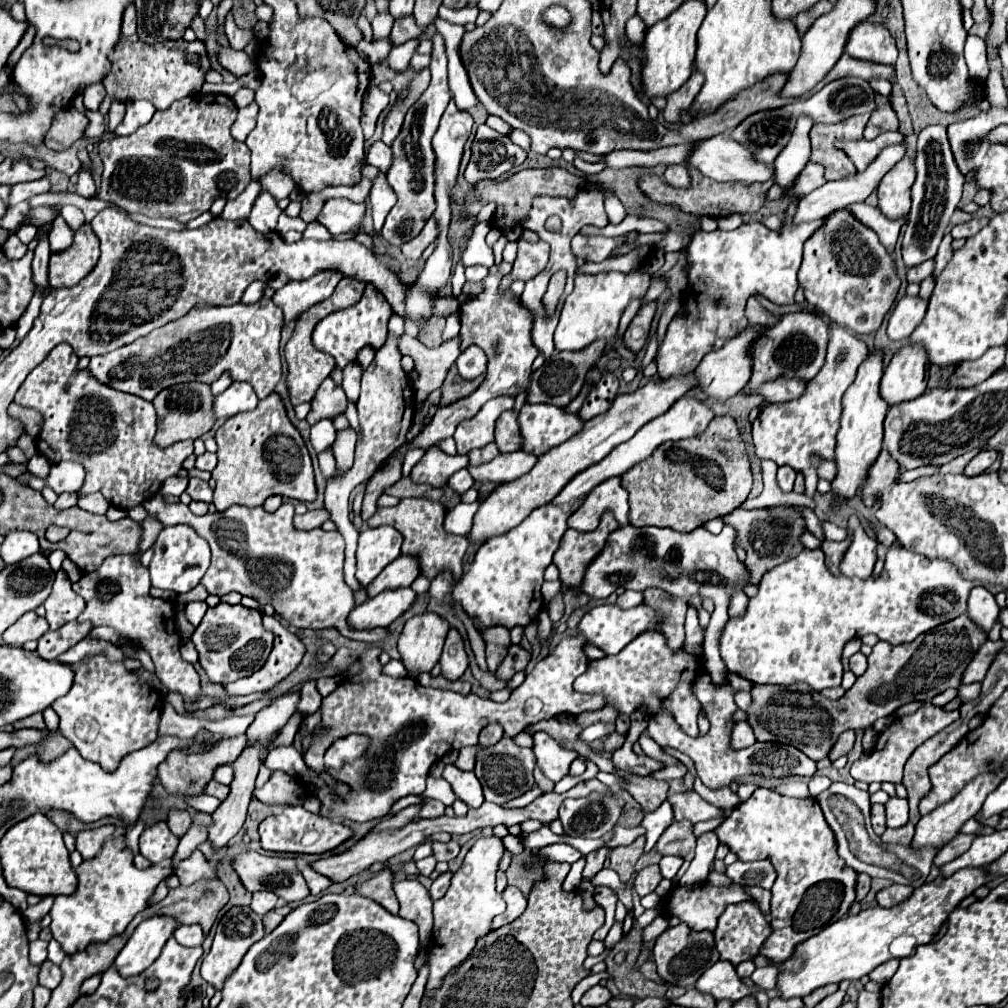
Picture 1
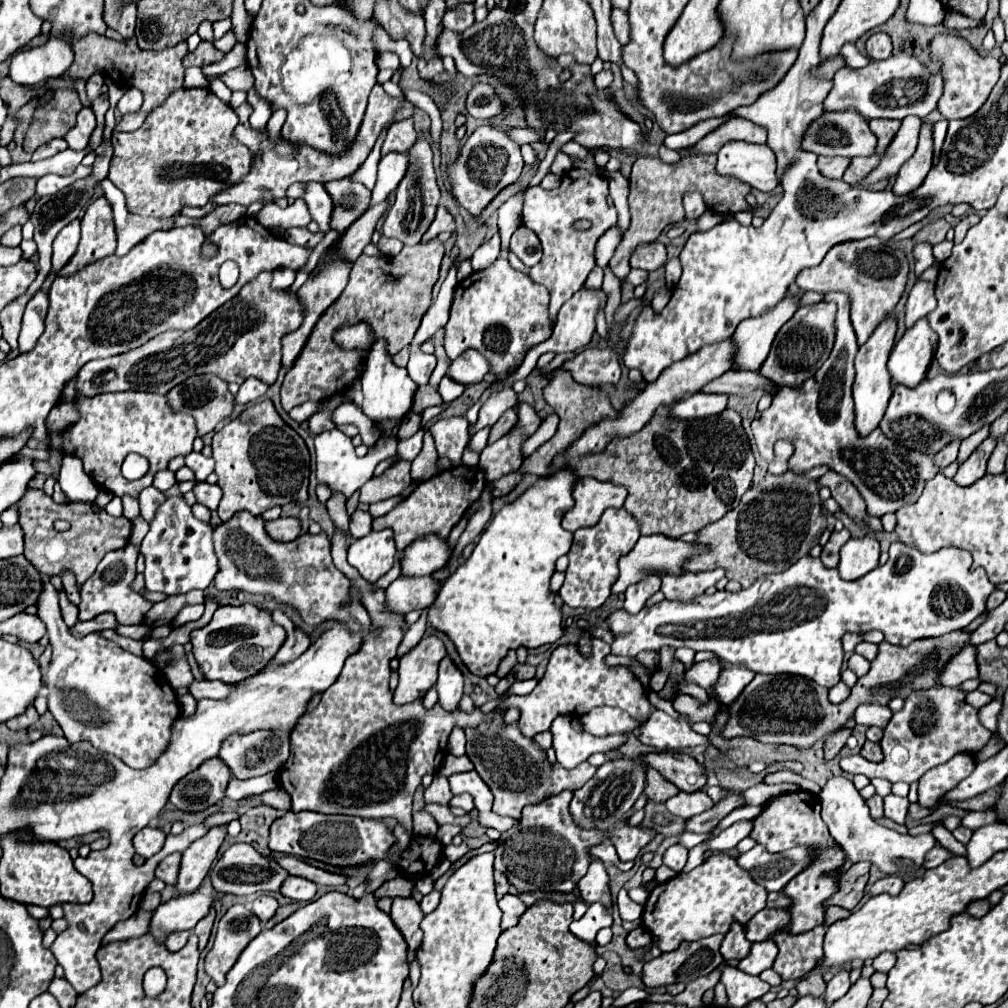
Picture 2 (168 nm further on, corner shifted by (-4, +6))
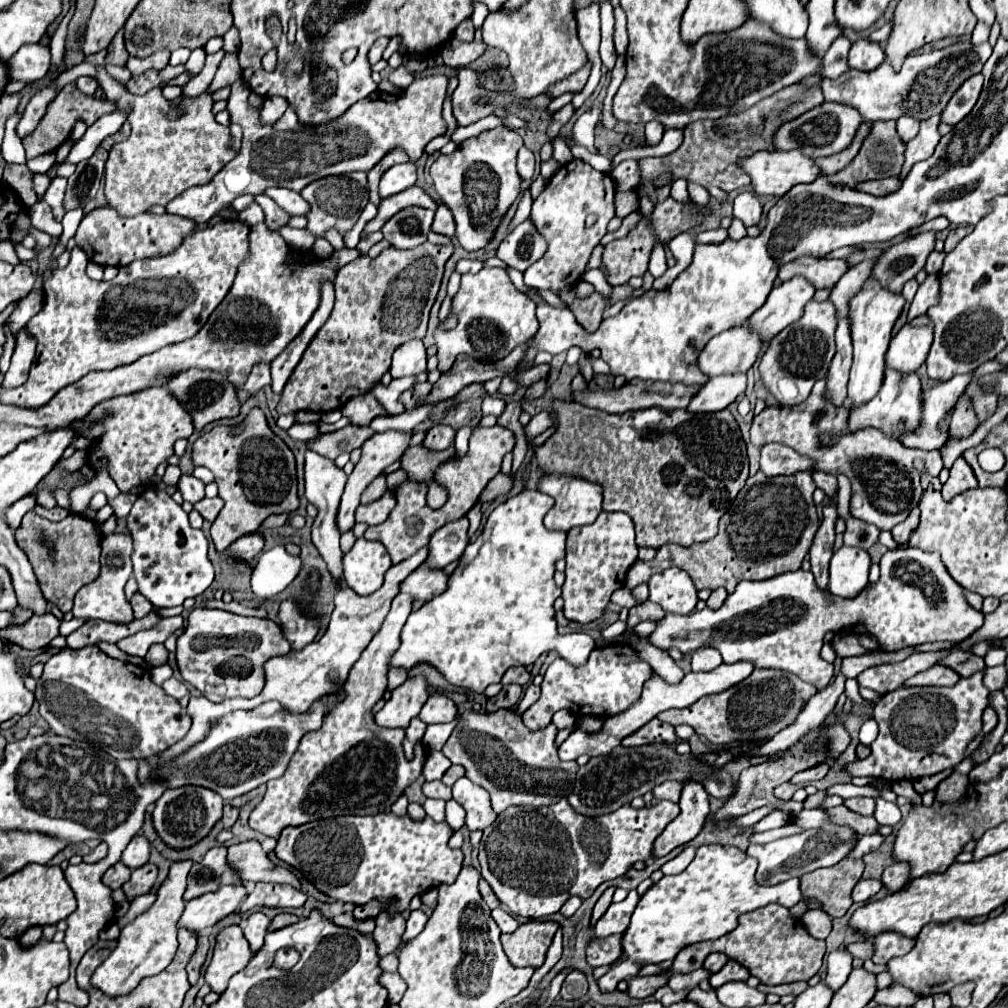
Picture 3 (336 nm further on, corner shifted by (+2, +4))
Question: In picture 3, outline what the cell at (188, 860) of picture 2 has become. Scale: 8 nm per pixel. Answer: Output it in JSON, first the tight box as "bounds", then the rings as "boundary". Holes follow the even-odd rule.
{"bounds":[91,859,193,995],"boundary":[[[193,859],[171,863],[169,875],[157,889],[155,903],[151,905],[149,911],[145,911],[143,915],[139,915],[135,921],[131,921],[129,925],[121,929],[117,947],[93,973],[93,979],[91,979],[93,987],[97,985],[107,995],[125,995],[133,991],[133,987],[137,987],[137,983],[143,977],[157,975],[173,961],[177,953],[177,919],[181,917],[185,908],[183,893],[187,887],[187,875],[191,867],[193,867]]]}

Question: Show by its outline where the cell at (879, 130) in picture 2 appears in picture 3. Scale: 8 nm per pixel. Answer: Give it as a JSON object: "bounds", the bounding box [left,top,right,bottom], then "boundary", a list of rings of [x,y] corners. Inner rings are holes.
{"bounds":[829,121,905,187],"boundary":[[[895,121],[871,123],[871,127],[873,129],[863,139],[863,145],[851,165],[829,177],[829,181],[855,187],[863,179],[897,177],[901,173],[905,145],[901,145],[901,139],[895,131]]]}

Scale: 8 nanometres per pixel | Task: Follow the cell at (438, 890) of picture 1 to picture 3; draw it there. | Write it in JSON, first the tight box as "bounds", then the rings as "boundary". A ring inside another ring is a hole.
{"bounds":[403,909,427,943],"boundary":[[[421,909],[411,911],[411,915],[409,915],[409,919],[407,919],[407,931],[405,931],[405,935],[403,935],[403,943],[409,941],[409,939],[413,939],[413,937],[417,937],[417,935],[423,931],[425,923],[427,923],[427,915],[425,915]]]}

